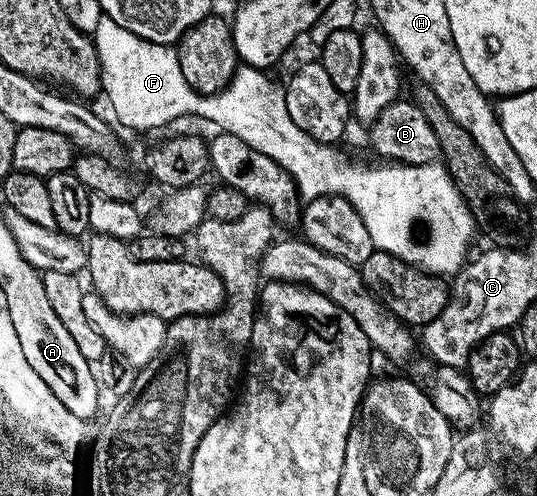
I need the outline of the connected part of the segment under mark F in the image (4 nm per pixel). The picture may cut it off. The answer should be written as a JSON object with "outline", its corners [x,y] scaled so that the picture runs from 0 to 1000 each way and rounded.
{"outline":[[[192,34],[184,42],[184,50],[169,67],[173,89],[181,95],[181,113],[188,125],[188,171],[192,177],[194,198],[203,198],[203,216],[210,222],[210,232],[233,256],[242,256],[248,264],[277,264],[283,256],[307,256],[313,248],[322,248],[328,240],[337,240],[343,232],[369,232],[374,240],[384,240],[389,248],[399,248],[404,260],[410,260],[417,270],[436,272],[453,284],[460,284],[460,292],[467,292],[467,300],[482,300],[482,308],[497,308],[497,317],[505,317],[505,325],[512,325],[544,357],[547,369],[562,403],[574,405],[579,401],[592,401],[603,393],[635,393],[642,403],[655,413],[669,429],[669,438],[680,454],[683,466],[691,470],[691,486],[696,500],[706,506],[719,506],[736,518],[743,518],[752,530],[762,532],[764,538],[780,538],[786,546],[799,548],[801,554],[816,558],[842,558],[866,536],[870,516],[875,512],[873,488],[881,482],[881,464],[885,452],[881,448],[881,433],[873,427],[872,413],[866,411],[866,401],[858,393],[857,381],[844,371],[844,359],[829,343],[819,327],[808,325],[803,329],[773,329],[767,333],[713,333],[721,337],[685,337],[680,329],[655,329],[646,315],[635,304],[626,304],[626,294],[611,288],[596,288],[587,284],[572,268],[564,268],[564,260],[557,260],[557,252],[549,252],[549,244],[542,244],[542,236],[534,228],[534,204],[531,202],[531,188],[525,169],[520,165],[507,167],[499,159],[495,145],[486,139],[473,139],[462,131],[443,133],[441,141],[434,147],[434,157],[428,159],[423,173],[406,183],[400,192],[376,192],[359,177],[348,163],[348,155],[341,155],[341,139],[333,131],[333,115],[328,101],[313,87],[283,87],[272,79],[261,79],[251,67],[244,67],[236,58],[229,58],[229,50],[222,50],[207,36]]]}

